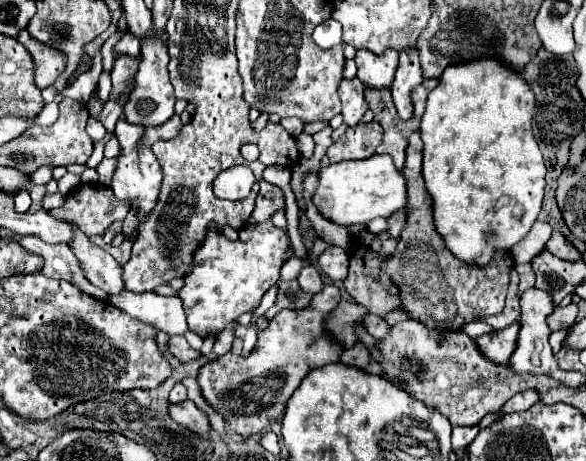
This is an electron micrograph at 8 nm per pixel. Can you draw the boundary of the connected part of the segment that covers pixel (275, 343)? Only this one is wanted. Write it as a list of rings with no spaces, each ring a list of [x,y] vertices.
[[[332,283],[324,285],[312,297],[310,307],[292,311],[282,309],[264,331],[258,333],[256,349],[244,359],[240,355],[226,353],[216,361],[206,363],[198,373],[198,385],[204,399],[232,425],[232,431],[250,437],[264,433],[276,415],[282,415],[284,403],[296,391],[300,381],[314,369],[340,359],[344,347],[332,345],[334,341],[326,337],[322,329],[324,317],[338,305],[340,291]]]

